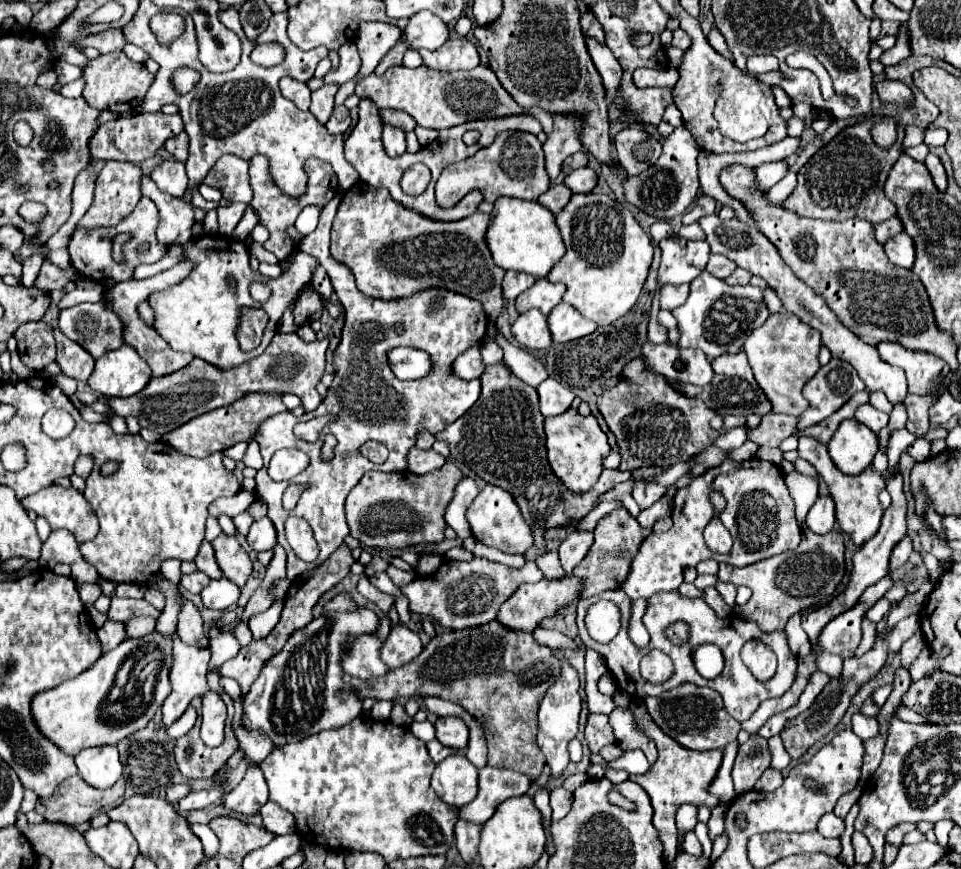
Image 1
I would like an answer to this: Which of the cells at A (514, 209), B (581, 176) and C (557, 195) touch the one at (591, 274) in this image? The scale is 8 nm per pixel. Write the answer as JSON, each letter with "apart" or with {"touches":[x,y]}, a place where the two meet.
{"A":{"touches":[562,241]},"B":{"touches":[583,193]},"C":{"touches":[566,204]}}

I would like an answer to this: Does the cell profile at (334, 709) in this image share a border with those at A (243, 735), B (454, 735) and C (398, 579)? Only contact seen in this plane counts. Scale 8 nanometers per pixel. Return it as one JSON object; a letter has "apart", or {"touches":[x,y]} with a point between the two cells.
{"A":{"touches":[261,734]},"B":"apart","C":"apart"}

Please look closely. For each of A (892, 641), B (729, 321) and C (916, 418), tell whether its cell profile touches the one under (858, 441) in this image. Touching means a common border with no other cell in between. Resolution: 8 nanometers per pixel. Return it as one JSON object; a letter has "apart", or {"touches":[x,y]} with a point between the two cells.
{"A":"apart","B":"apart","C":"apart"}

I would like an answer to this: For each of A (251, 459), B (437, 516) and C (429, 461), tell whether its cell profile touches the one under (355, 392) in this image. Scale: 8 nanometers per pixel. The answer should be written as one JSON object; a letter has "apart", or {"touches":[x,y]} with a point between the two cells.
{"A":{"touches":[260,453]},"B":{"touches":[356,484]},"C":{"touches":[405,457]}}

